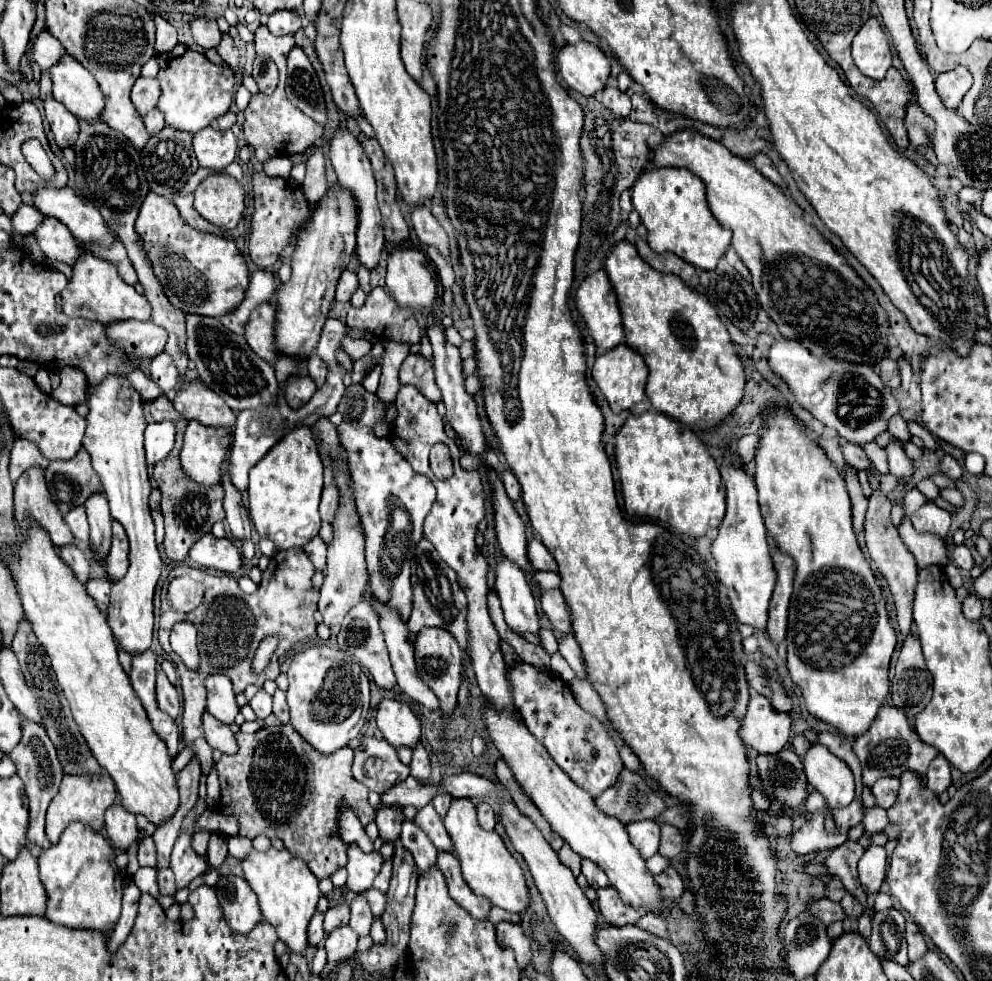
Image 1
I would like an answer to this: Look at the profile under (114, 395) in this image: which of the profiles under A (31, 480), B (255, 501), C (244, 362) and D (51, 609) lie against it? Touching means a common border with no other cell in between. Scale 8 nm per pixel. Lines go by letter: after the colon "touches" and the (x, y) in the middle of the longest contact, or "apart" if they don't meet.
A: apart
B: apart
C: apart
D: touches (111, 628)

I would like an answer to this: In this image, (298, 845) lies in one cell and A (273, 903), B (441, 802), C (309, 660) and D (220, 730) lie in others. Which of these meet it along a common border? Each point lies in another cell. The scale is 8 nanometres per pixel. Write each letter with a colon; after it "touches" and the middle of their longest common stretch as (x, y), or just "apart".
A: touches (304, 862)
B: apart
C: touches (311, 744)
D: touches (236, 745)

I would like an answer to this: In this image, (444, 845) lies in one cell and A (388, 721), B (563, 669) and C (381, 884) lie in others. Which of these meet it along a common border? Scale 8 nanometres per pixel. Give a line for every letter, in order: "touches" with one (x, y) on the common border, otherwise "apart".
A: apart
B: apart
C: apart

